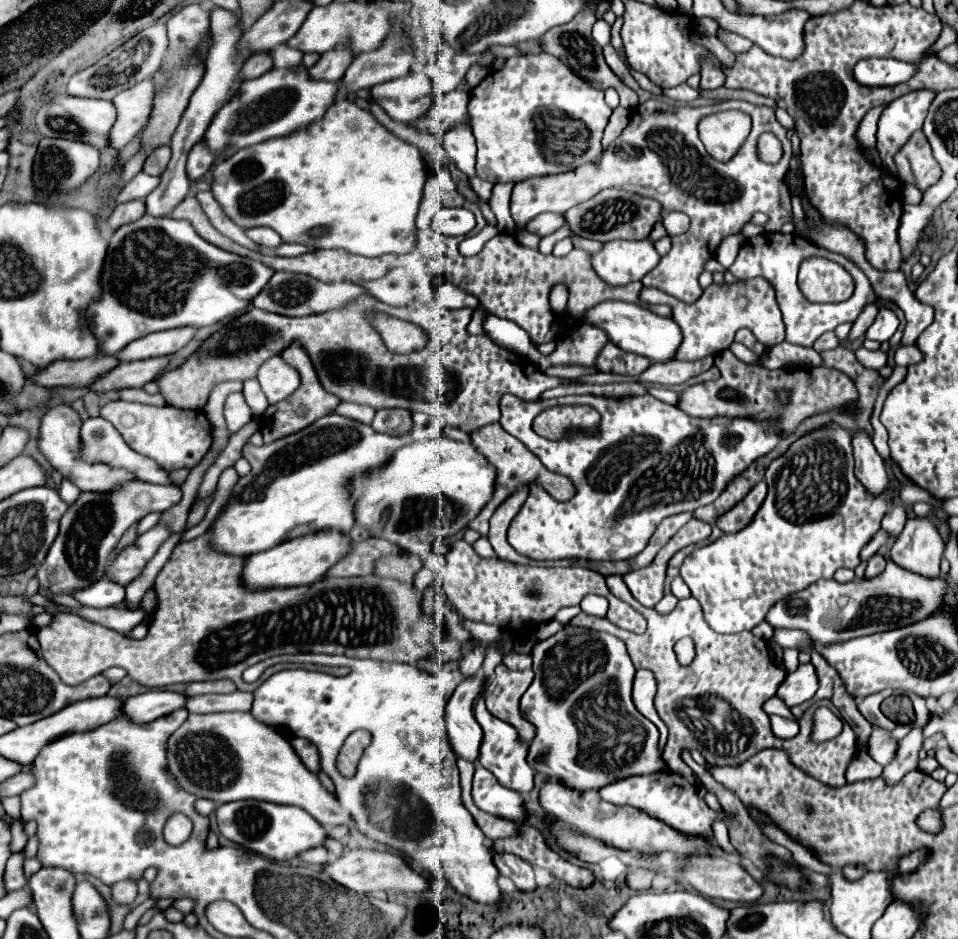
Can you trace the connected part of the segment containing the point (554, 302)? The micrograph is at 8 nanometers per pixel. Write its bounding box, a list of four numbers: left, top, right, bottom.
[549,284,567,314]

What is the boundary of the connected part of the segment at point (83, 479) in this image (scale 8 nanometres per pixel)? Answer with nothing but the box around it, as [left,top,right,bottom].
[39,406,137,492]

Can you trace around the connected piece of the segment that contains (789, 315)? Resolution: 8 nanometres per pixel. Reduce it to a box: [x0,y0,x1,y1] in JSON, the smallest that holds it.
[729,232,877,348]

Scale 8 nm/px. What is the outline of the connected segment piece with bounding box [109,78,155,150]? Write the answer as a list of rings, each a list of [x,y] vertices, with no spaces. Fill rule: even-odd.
[[[147,78],[113,98],[113,104],[117,108],[117,124],[113,124],[113,132],[109,136],[111,148],[121,150],[141,132],[141,128],[147,124],[153,96],[155,84]]]

